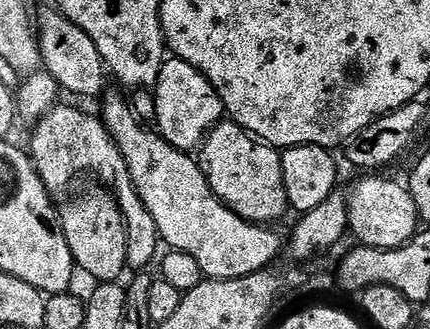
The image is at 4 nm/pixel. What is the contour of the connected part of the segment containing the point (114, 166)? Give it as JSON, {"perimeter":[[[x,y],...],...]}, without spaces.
{"perimeter":[[[56,104],[45,117],[34,123],[31,134],[31,150],[29,157],[35,166],[45,188],[53,196],[70,195],[71,185],[79,178],[79,169],[88,166],[102,185],[110,190],[119,204],[119,210],[127,225],[127,264],[132,271],[143,272],[160,257],[161,239],[157,220],[153,220],[149,208],[145,208],[145,200],[137,196],[137,188],[133,188],[133,180],[129,176],[129,168],[111,138],[111,133],[104,128],[102,121],[75,106]]]}

